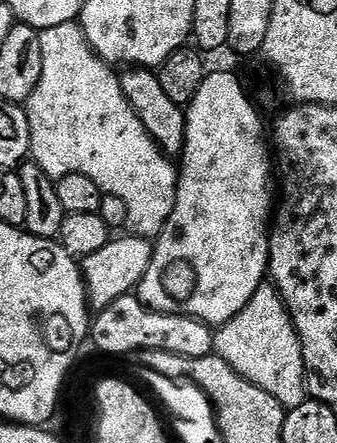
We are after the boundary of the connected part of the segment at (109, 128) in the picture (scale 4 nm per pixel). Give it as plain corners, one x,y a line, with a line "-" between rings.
74,22
64,24
63,26
42,28
40,29
40,33
41,45
43,46
43,74
39,78
39,86
35,86
31,98
24,105
24,110
29,115
29,129
31,130
31,142
29,143
31,159
39,166
43,166
43,170
53,181
63,178
67,174
84,174
85,177
91,178
91,182
95,182
95,186
99,186
105,195
123,198
123,202
127,202
127,228
132,235
146,238
160,236
163,226
167,226
167,218
171,218
171,210
175,210
179,172
175,167
174,161
157,147
151,134
147,132
143,126
143,122
135,114
131,102
127,102
127,98
123,94
120,75
110,65
106,64
105,61
97,57
97,51
87,42
85,31
81,29
80,23

